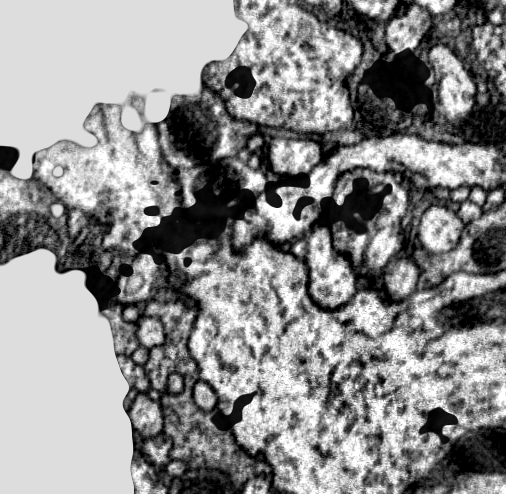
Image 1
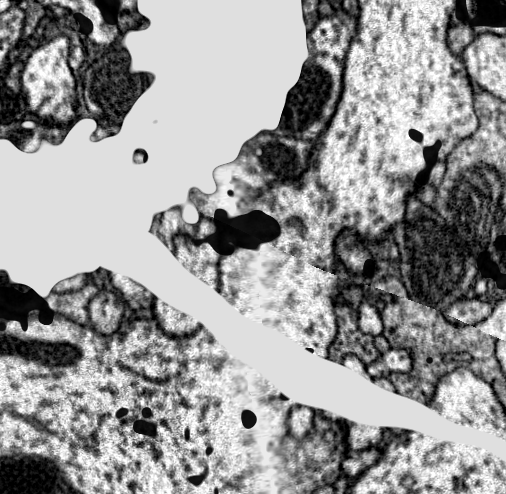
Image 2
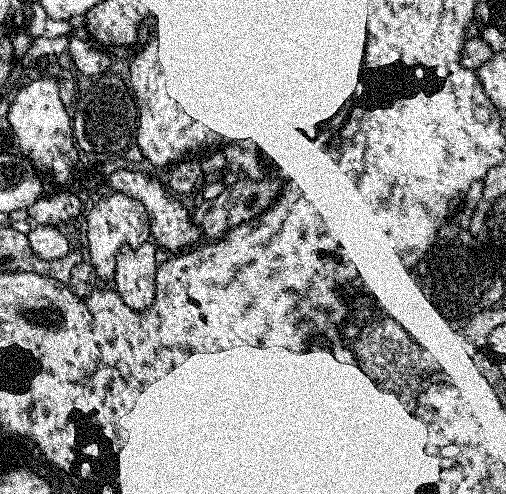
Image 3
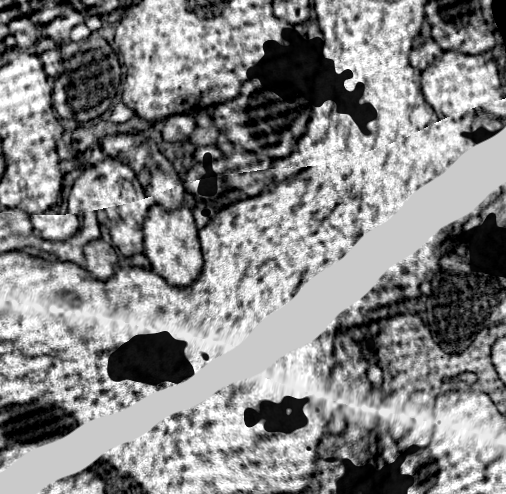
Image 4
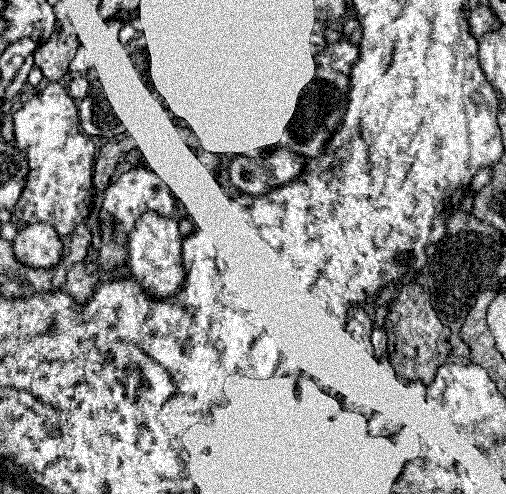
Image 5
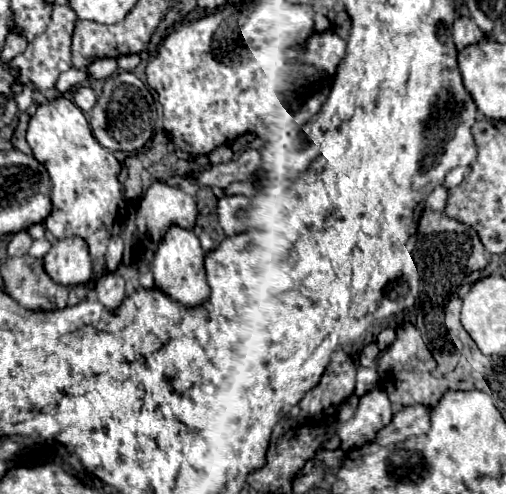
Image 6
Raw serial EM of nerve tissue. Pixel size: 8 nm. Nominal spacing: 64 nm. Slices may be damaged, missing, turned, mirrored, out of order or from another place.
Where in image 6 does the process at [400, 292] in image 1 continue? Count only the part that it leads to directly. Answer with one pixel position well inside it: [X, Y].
[111, 290]

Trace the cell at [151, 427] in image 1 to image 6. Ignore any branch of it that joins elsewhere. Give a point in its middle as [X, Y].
[373, 415]

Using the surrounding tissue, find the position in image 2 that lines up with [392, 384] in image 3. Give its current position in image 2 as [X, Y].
[414, 365]

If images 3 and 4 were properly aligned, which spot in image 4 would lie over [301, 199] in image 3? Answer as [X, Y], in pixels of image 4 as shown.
[336, 172]

